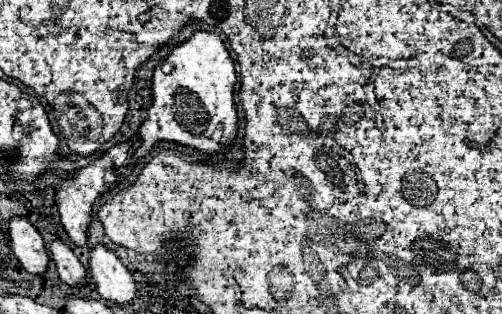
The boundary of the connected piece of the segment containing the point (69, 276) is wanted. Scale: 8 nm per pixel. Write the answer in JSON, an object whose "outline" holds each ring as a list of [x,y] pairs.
{"outline":[[[52,240],[50,242],[50,256],[56,264],[58,276],[70,284],[70,286],[82,286],[86,284],[86,268],[80,264],[80,260],[74,256],[72,248],[64,244],[62,240]]]}

